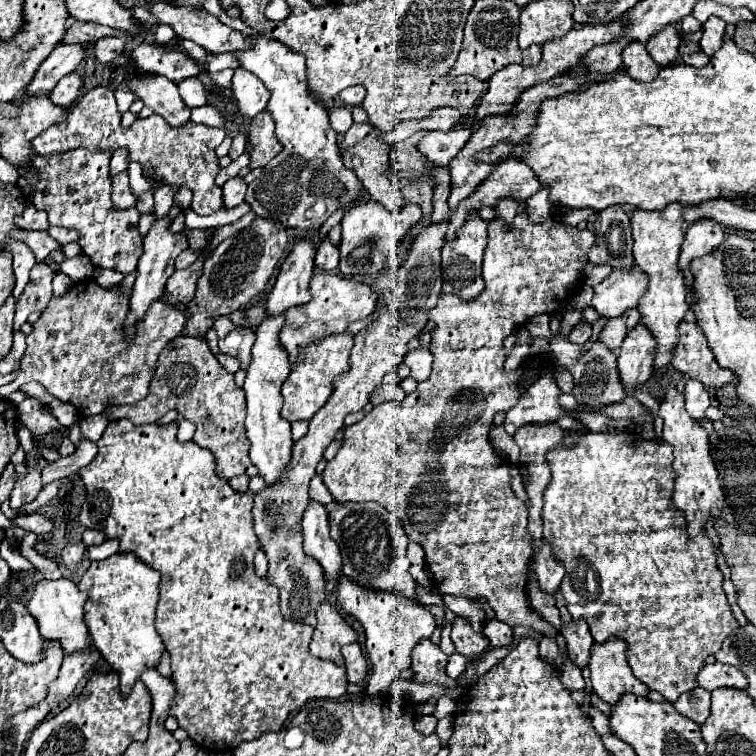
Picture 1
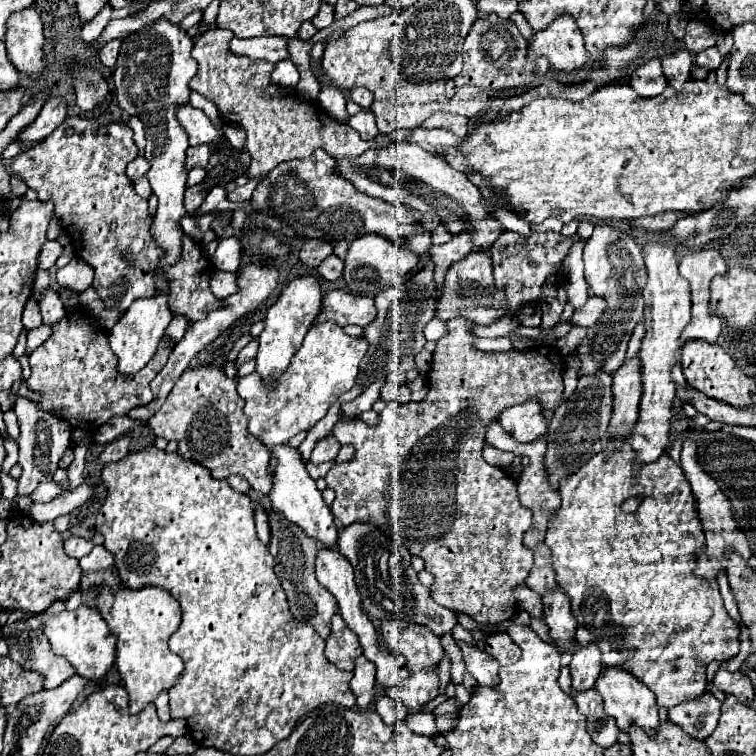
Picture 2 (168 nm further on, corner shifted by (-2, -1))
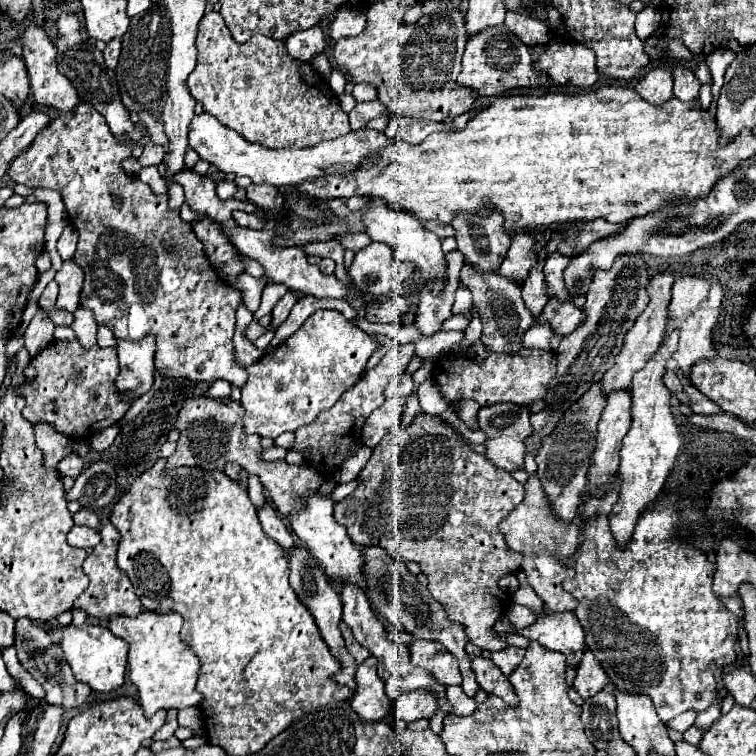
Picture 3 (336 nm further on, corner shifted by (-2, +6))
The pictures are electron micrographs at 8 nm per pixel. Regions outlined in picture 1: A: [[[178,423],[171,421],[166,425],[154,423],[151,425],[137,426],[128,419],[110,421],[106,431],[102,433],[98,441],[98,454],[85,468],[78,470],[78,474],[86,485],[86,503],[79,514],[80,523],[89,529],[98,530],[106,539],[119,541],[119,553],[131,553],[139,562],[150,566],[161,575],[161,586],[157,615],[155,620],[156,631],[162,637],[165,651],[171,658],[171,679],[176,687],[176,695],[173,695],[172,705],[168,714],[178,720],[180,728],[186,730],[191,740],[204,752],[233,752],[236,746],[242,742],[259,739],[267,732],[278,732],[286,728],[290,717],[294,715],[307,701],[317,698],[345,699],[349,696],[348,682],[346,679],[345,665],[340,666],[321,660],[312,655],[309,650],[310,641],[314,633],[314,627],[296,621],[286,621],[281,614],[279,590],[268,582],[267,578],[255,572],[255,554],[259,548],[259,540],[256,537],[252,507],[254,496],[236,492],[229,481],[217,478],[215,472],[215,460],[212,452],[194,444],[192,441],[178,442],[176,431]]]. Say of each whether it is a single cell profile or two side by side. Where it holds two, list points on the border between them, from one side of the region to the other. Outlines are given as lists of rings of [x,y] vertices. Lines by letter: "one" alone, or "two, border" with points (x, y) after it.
A: one

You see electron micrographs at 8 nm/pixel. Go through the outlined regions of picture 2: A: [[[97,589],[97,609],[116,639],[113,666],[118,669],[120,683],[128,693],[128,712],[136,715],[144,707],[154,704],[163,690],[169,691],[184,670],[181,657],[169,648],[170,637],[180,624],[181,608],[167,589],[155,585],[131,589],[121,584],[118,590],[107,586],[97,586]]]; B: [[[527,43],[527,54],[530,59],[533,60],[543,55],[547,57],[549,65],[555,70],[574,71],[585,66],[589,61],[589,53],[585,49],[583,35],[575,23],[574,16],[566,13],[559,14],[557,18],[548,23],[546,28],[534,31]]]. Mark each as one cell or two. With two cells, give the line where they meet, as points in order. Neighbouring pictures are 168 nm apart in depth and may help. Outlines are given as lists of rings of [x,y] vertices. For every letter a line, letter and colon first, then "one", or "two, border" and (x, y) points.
A: one
B: one

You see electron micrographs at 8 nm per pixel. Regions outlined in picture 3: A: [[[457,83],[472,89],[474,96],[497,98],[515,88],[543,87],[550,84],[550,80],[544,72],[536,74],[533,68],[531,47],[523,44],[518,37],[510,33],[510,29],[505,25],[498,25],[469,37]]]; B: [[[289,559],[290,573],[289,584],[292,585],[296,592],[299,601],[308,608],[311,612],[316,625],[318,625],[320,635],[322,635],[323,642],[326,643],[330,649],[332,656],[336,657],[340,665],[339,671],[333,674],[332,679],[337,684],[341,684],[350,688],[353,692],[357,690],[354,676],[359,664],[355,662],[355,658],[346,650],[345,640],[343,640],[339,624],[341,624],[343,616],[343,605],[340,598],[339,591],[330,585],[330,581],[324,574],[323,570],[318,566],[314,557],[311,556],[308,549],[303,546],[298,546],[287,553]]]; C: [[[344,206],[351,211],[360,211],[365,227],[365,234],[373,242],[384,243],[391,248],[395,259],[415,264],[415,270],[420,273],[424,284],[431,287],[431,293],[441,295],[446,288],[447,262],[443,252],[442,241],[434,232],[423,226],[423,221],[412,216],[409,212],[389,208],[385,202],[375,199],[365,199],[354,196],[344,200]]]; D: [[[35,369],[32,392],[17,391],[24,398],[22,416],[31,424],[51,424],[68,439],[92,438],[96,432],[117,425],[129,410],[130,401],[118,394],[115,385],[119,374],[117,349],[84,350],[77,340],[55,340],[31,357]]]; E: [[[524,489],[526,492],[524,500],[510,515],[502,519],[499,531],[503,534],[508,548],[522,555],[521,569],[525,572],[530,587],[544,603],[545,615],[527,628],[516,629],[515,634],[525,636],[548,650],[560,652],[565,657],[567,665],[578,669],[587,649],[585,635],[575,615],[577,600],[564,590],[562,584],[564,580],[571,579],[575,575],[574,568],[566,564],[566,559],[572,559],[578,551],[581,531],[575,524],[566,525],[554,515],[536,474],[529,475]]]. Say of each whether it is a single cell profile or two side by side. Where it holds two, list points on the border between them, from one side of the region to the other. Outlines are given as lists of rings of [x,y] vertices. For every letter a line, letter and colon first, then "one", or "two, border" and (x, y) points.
A: one
B: one
C: one
D: one
E: two, border (545, 613), (564, 611), (572, 611), (574, 613)

